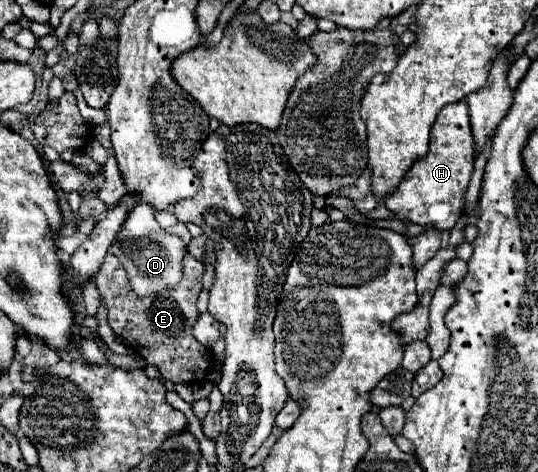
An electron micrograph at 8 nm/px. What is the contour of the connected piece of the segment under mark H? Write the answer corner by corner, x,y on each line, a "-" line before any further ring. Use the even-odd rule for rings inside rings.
455,102
451,106
445,106
431,130
431,142
429,142
429,154
421,160
417,160
411,170
403,176
401,184
397,186
395,192
391,192
385,198
385,206
397,214
403,216
409,222
415,224
431,224
427,210
433,202
449,202
451,204
451,216
445,222
435,222
431,226
439,226
439,230
451,230
455,226
461,208
465,206
465,192
471,180
473,172
473,134
471,134
471,124
469,124
469,110
467,102

